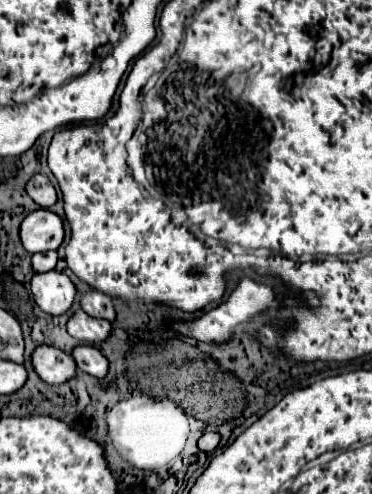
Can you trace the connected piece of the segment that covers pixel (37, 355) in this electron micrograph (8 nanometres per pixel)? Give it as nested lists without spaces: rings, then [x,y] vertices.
[[[45,344],[33,352],[33,368],[47,384],[65,384],[77,374],[77,364],[71,354]]]

